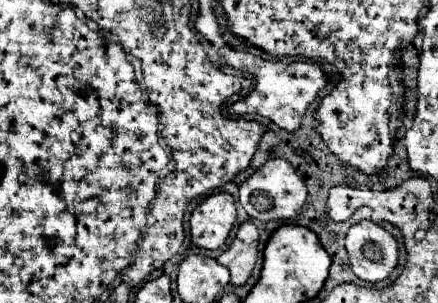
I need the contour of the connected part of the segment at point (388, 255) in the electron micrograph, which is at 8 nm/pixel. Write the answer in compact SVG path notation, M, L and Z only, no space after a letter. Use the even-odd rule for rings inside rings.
M369 220L349 228L345 248L353 272L367 282L385 280L399 262L399 248L393 234Z

